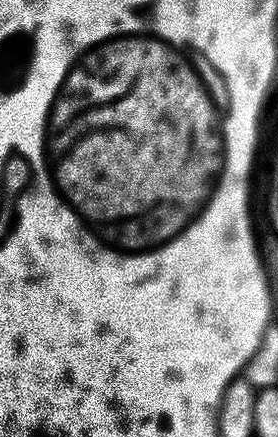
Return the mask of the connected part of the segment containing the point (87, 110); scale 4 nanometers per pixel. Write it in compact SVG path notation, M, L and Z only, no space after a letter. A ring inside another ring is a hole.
M136 29L135 31L110 31L110 35L102 35L102 39L94 39L94 43L86 43L86 47L78 47L76 53L76 64L82 67L82 80L74 87L74 99L63 98L62 103L62 127L58 127L58 110L61 107L59 97L52 97L44 116L44 153L48 160L50 176L52 177L52 190L54 195L58 195L58 203L62 207L70 207L74 211L74 219L82 223L82 207L158 207L158 215L154 215L154 243L158 243L158 251L166 251L170 243L178 243L194 223L202 223L202 215L210 211L210 203L218 199L218 187L222 187L222 179L226 179L226 163L230 163L230 135L226 135L226 127L230 127L230 111L234 111L234 99L230 99L230 79L222 75L222 67L202 51L202 47L194 47L194 43L185 43L181 48L183 52L189 53L198 62L198 67L207 75L206 92L202 99L206 103L194 104L194 71L190 67L154 67L154 43L156 36L153 29ZM102 59L106 67L114 67L114 103L102 103L106 99L106 91L102 88L102 83L98 80L97 63ZM134 86L140 90L147 91L150 95L142 95L137 99L133 95Z

